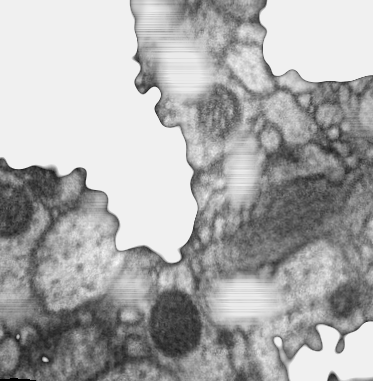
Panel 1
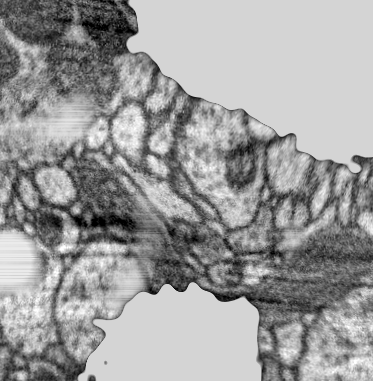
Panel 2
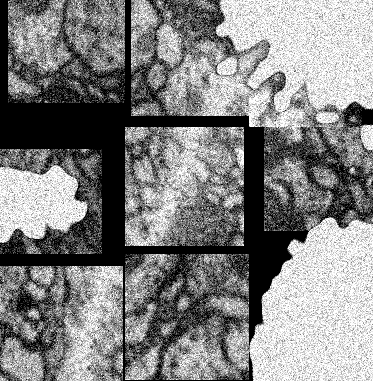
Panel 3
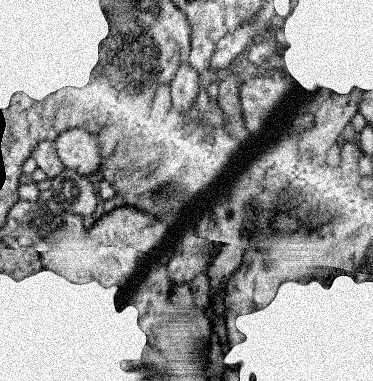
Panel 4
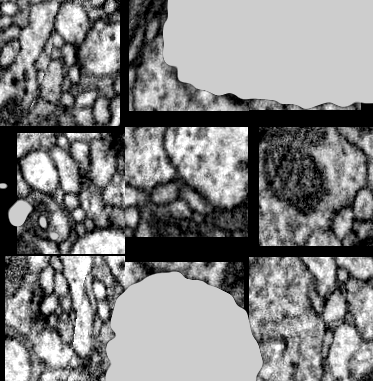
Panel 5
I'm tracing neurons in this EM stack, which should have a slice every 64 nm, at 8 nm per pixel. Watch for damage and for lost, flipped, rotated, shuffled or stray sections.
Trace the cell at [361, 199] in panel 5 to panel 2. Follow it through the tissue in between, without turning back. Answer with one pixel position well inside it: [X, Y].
[128, 128]

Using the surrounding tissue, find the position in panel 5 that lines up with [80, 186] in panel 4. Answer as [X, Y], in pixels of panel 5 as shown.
[54, 210]

